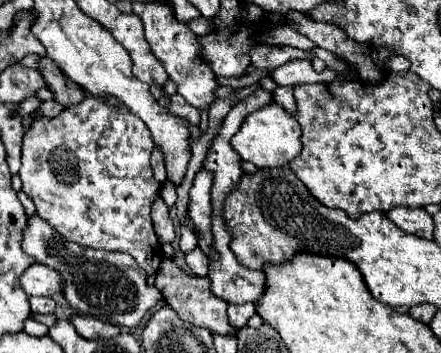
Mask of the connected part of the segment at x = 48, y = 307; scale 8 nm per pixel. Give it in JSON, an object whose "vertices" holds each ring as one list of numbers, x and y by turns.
{"vertices":[[31,298,31,312,39,314,53,314,55,312,55,300,53,298]]}

